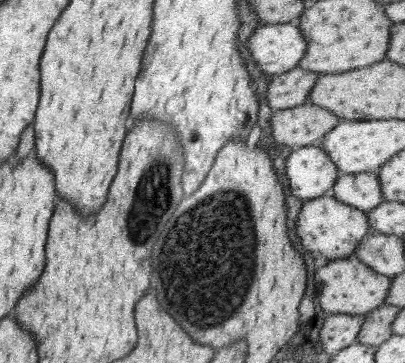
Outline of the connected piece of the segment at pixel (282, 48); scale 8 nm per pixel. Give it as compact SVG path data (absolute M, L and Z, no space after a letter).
M295 21L280 24L265 23L246 42L246 50L262 72L275 75L297 68L308 43Z

